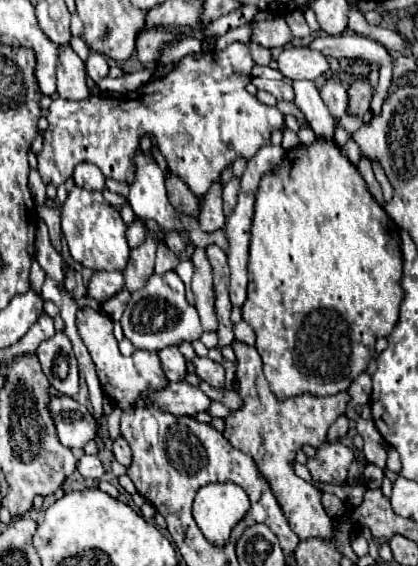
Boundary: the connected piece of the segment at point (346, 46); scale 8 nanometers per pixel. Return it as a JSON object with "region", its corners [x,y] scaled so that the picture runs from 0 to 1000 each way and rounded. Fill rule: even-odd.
{"region":[[[766,62],[766,65],[751,65],[751,72],[742,72],[737,83],[756,87],[785,101],[799,101],[799,104],[825,101],[904,111],[909,134],[900,164],[895,164],[885,182],[885,196],[890,203],[909,200],[909,186],[923,175],[938,147],[943,111],[938,111],[933,94],[904,72],[866,65],[866,62],[804,62],[804,65],[799,62]]]}

